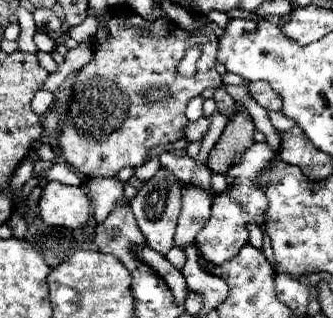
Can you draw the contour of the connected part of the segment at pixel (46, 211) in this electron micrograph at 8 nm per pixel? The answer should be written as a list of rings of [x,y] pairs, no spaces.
[[[48,181],[40,197],[40,217],[46,225],[76,229],[88,223],[92,203],[82,187]]]

